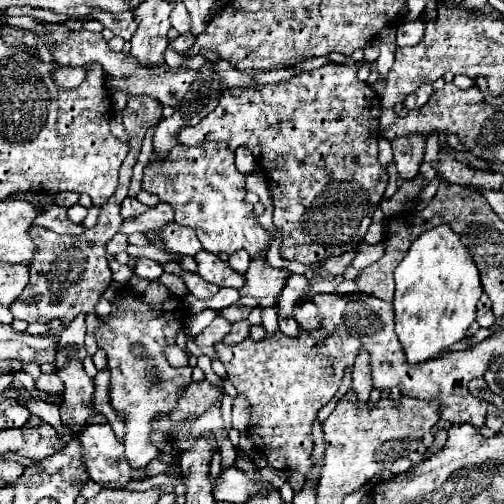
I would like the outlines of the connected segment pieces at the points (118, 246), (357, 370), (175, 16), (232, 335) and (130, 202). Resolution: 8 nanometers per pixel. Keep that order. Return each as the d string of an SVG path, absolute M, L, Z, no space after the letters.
M117 232L117 234L109 240L109 244L107 244L107 252L109 252L109 254L119 254L119 252L125 252L127 246L129 246L129 242L127 242L127 234Z
M361 352L355 360L353 372L351 372L351 390L357 394L359 404L367 404L369 392L371 392L371 368L369 368L369 354Z
M177 2L175 4L175 8L173 8L173 12L171 12L171 26L179 32L179 34L185 34L185 32L189 32L189 14L187 14L187 8L185 8L185 4L183 2Z
M239 320L239 322L233 322L231 324L231 332L223 338L225 344L239 344L243 338L249 336L249 328L251 324L247 320Z
M125 198L121 204L121 216L123 218L135 218L147 210L149 210L149 206L141 204L137 198Z

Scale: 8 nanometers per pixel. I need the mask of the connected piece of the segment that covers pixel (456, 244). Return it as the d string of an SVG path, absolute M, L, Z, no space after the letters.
M445 224L417 236L395 268L395 332L409 364L423 364L465 338L477 318L477 300L483 294L477 266L459 236Z

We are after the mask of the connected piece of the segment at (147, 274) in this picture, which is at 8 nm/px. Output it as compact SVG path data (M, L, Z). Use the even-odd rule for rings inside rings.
M139 258L133 272L139 278L145 278L145 280L157 280L163 274L163 268L161 268L159 262L153 262L153 260L147 260L147 258Z

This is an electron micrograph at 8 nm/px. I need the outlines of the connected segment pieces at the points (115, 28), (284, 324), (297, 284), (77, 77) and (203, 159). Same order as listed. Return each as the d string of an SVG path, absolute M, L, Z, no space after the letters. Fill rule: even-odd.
M93 12L91 14L95 20L99 20L105 28L109 28L115 36L121 36L123 40L131 40L131 36L137 30L137 20L133 16L133 12L119 12L119 14L111 14L111 12Z
M278 317L278 324L280 331L283 332L287 336L297 336L299 332L299 326L294 319L294 317L290 318L281 318Z
M289 274L285 280L285 288L279 296L279 314L281 316L293 316L293 306L303 298L307 292L307 278L299 274Z
M55 66L53 70L53 82L57 84L57 88L63 90L73 90L77 88L83 80L85 80L85 66Z
M177 144L165 160L155 160L151 156L149 166L143 172L143 188L151 194L157 194L161 202L167 202L175 210L175 222L189 226L197 232L203 250L211 254L233 254L237 250L249 252L249 256L261 254L271 242L271 234L257 222L253 204L245 202L245 176L235 168L235 154L227 150L225 144L203 144L203 146L183 146Z

